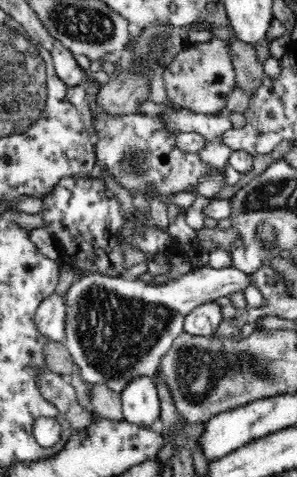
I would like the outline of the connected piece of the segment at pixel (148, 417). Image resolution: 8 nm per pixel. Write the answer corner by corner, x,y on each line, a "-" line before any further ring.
136,376
120,392
122,411
127,422
150,427
158,421
160,402
153,377

